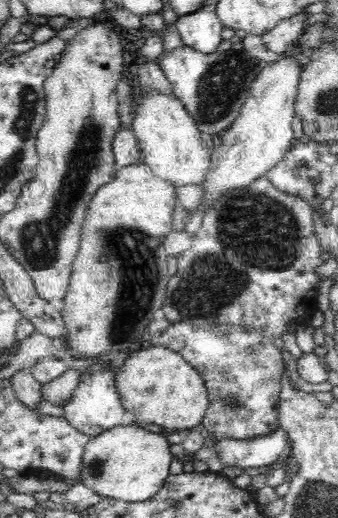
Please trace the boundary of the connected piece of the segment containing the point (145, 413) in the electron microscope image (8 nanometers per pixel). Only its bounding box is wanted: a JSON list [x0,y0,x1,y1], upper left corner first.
[116,345,208,432]

